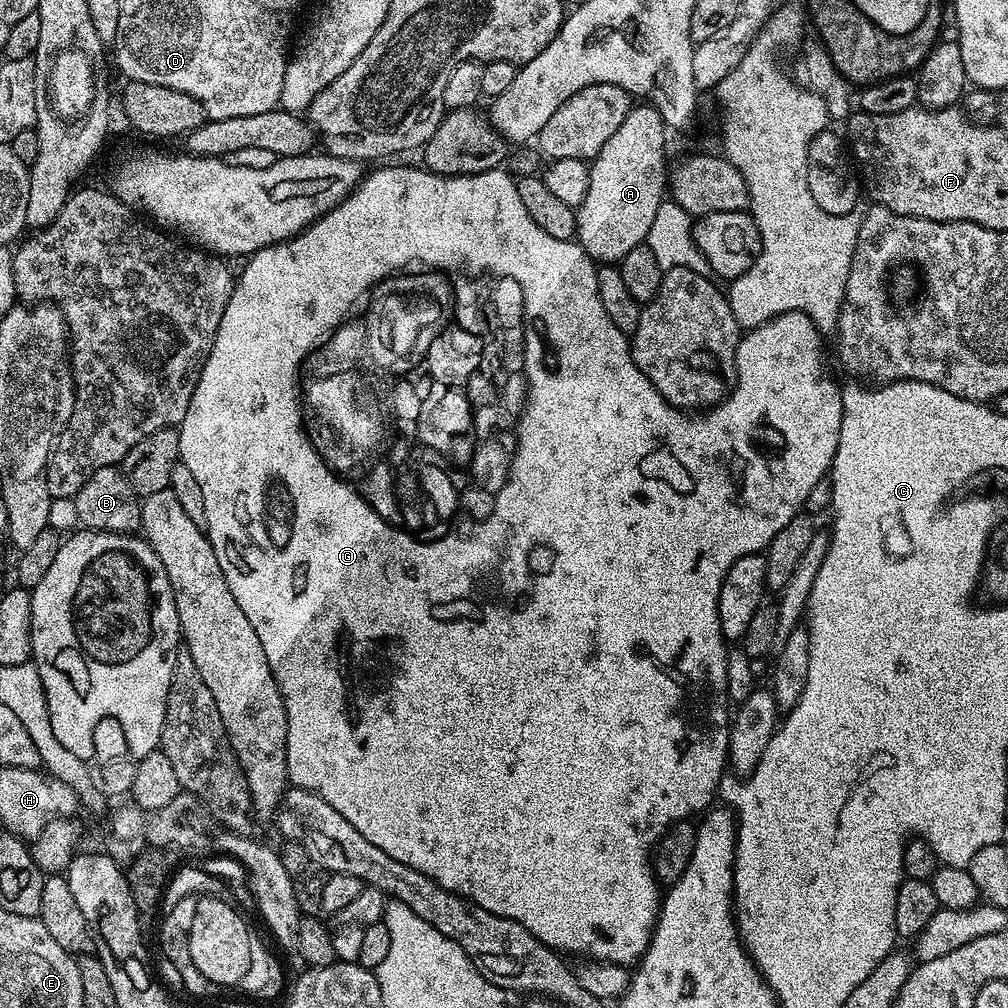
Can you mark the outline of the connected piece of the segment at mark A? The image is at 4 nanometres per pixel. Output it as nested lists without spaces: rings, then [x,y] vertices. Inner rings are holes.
[[[648,102],[637,103],[622,118],[622,126],[606,141],[606,146],[591,161],[588,173],[590,186],[586,186],[586,198],[576,209],[575,239],[583,246],[585,254],[604,266],[615,265],[634,246],[643,243],[648,236],[654,214],[666,199],[666,172],[664,176],[664,132],[666,125],[660,117],[660,109]]]

